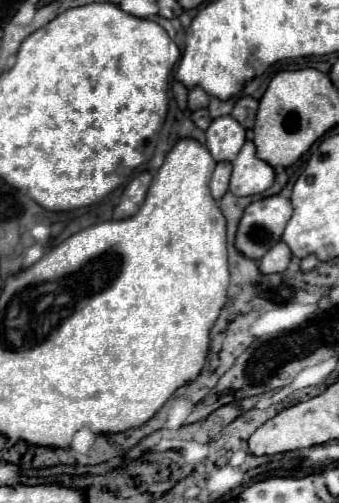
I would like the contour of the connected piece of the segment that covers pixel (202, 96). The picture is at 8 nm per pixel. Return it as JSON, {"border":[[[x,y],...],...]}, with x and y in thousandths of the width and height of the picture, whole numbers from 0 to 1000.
{"border":[[[584,173],[555,185],[555,217],[560,221],[584,221],[584,217],[614,213],[614,201],[619,201],[619,193],[596,177],[584,177]]]}

